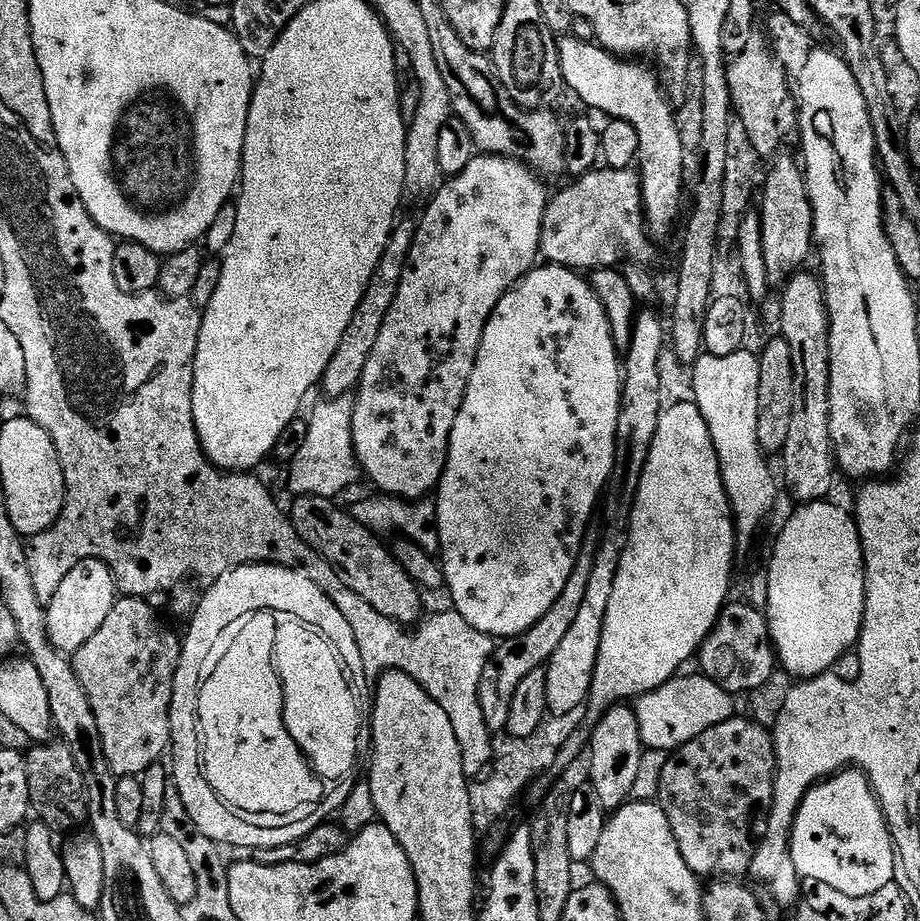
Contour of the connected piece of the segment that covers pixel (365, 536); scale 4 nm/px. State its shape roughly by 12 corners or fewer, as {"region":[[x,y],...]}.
{"region":[[327,496],[290,519],[358,598],[395,624],[421,619],[421,589],[377,533]]}

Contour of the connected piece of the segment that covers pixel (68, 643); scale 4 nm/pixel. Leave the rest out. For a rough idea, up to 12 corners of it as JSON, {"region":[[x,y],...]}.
{"region":[[77,560],[52,592],[44,622],[75,654],[118,599],[112,571]]}

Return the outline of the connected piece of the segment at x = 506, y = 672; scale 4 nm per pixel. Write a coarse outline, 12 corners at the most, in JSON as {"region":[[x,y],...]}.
{"region":[[596,526],[554,606],[521,636],[501,639],[478,698],[494,734],[530,670],[544,668],[570,631],[600,549]]}

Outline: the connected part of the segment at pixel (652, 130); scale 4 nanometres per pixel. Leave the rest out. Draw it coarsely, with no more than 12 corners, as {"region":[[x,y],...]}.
{"region":[[561,35],[565,89],[630,122],[649,237],[686,192],[684,140],[647,63]]}

